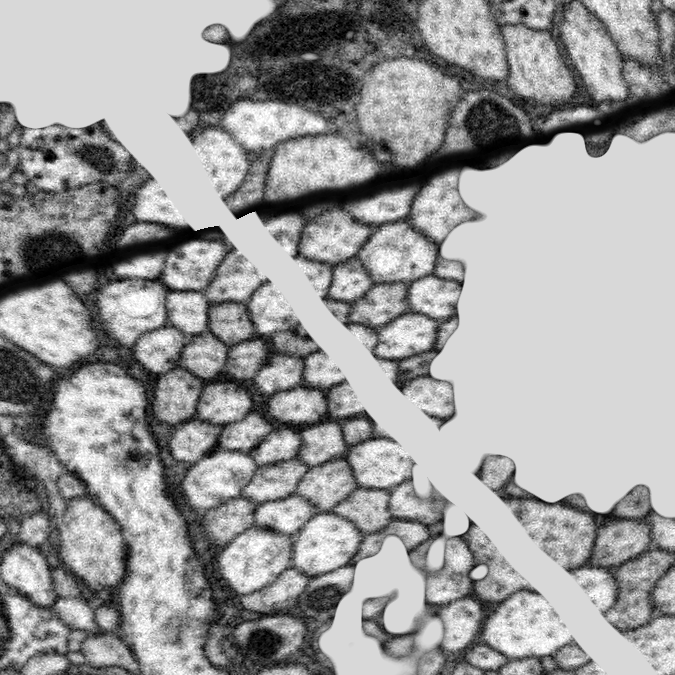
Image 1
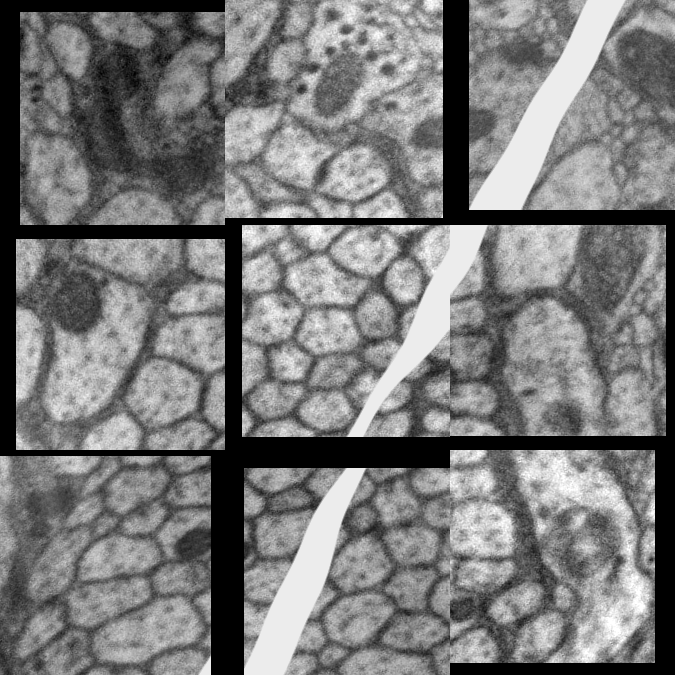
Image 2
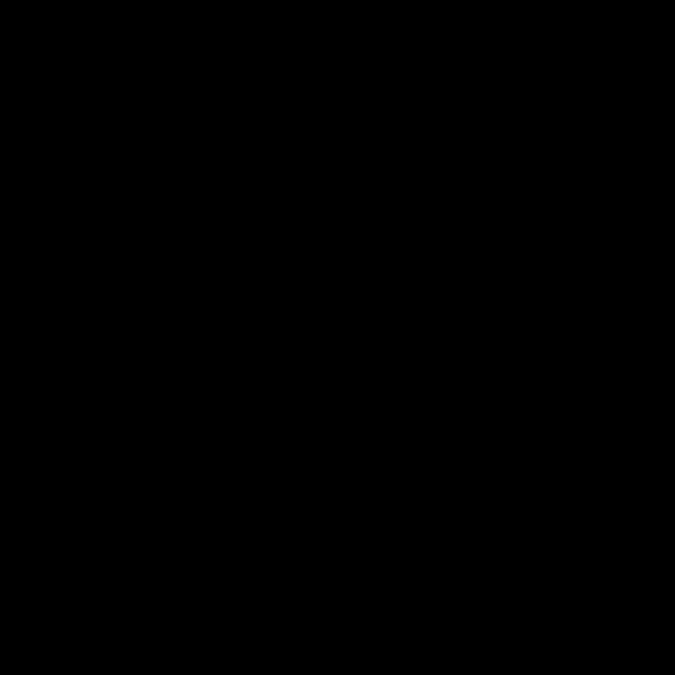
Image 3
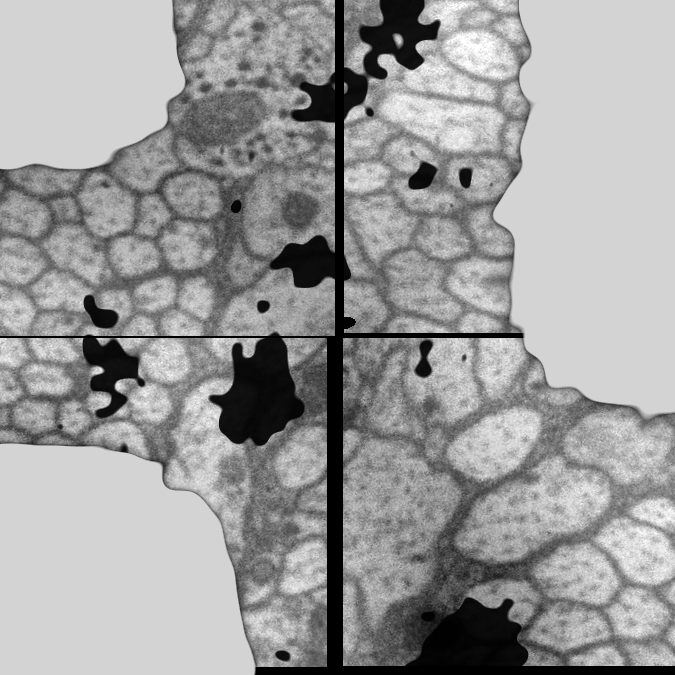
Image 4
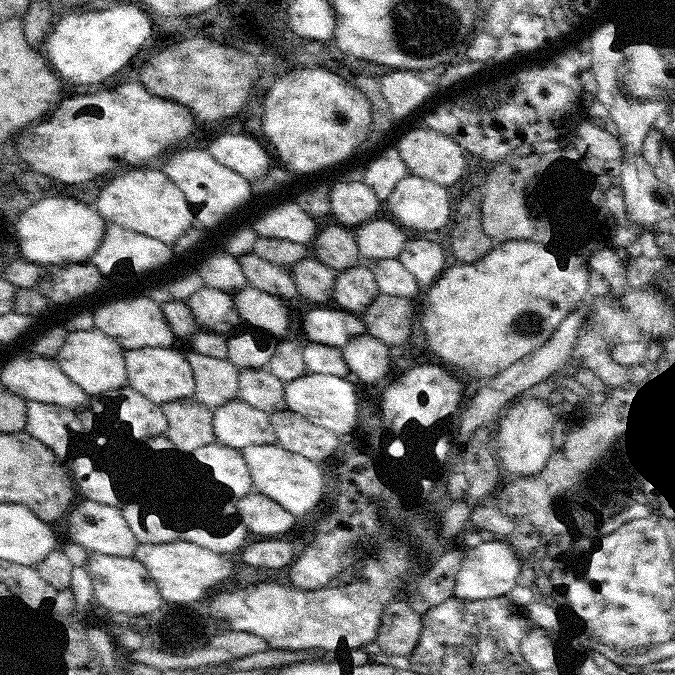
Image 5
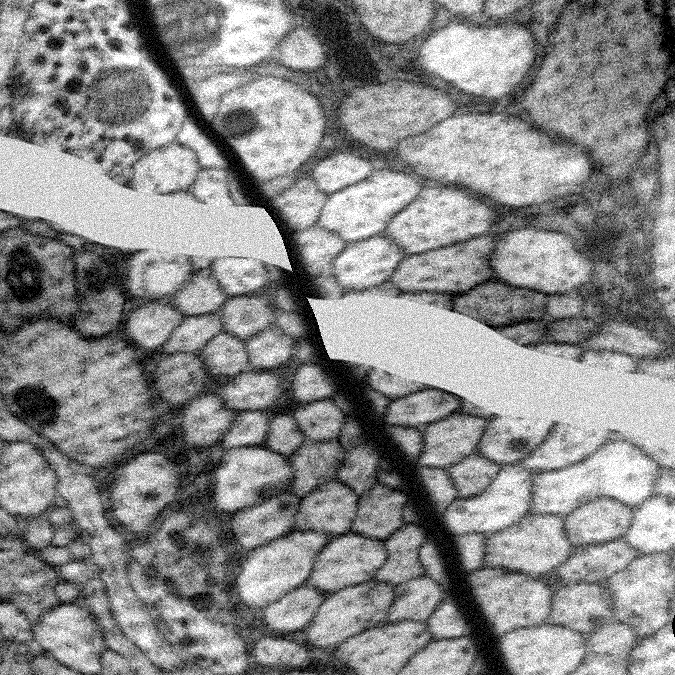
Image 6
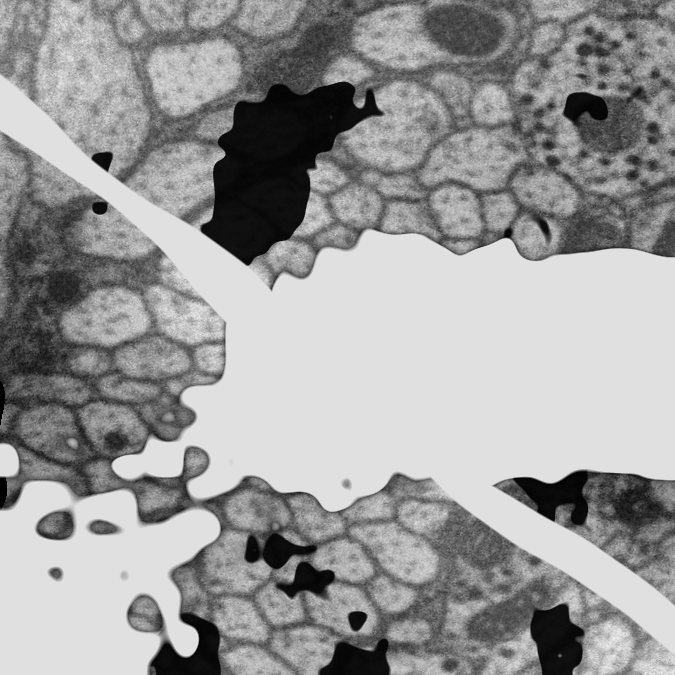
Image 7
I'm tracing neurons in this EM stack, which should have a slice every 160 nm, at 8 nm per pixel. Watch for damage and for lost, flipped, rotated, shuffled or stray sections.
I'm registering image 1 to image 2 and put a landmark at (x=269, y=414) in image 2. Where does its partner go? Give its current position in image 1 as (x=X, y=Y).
(x=407, y=310)

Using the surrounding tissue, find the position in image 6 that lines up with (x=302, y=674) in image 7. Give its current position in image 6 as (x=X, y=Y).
(x=407, y=666)

